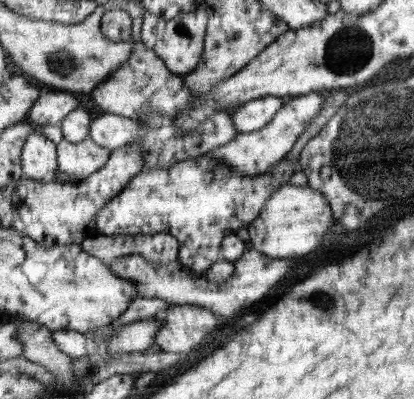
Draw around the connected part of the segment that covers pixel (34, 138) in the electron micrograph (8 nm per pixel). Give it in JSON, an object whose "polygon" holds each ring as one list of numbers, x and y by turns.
{"polygon":[[32,130,21,152,22,176,52,182,58,168,57,146,40,130]]}

